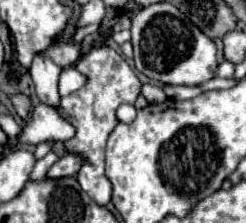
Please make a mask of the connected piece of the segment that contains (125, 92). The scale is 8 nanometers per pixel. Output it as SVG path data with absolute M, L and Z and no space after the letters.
M108 46L91 49L81 61L77 61L77 69L87 77L87 83L79 91L61 99L61 115L77 129L77 135L69 139L65 147L71 153L83 153L87 157L87 163L77 175L79 185L97 205L107 205L111 201L111 183L105 177L105 141L119 123L115 117L117 107L121 103L135 103L141 81L128 63Z

